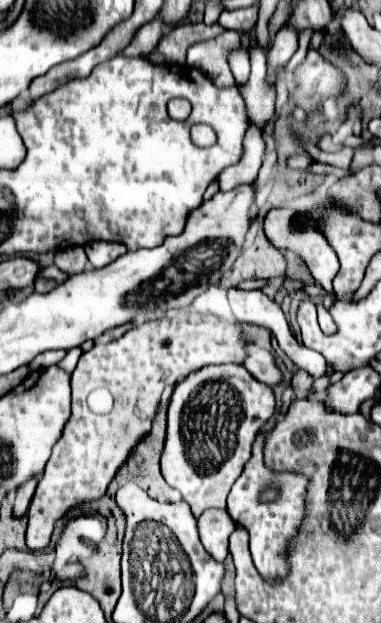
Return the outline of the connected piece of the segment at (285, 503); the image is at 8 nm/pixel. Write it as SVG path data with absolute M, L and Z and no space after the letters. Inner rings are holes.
M259 436L253 444L253 454L245 464L243 474L237 478L237 482L229 492L227 512L237 524L249 530L253 562L263 578L273 580L277 576L287 574L285 552L289 540L293 538L293 534L297 534L301 518L305 516L305 486L309 482L305 482L301 474L273 474L273 470L265 470L265 464L261 462L263 444L265 444L265 436ZM267 486L279 486L279 498L272 504L259 500L261 491Z

